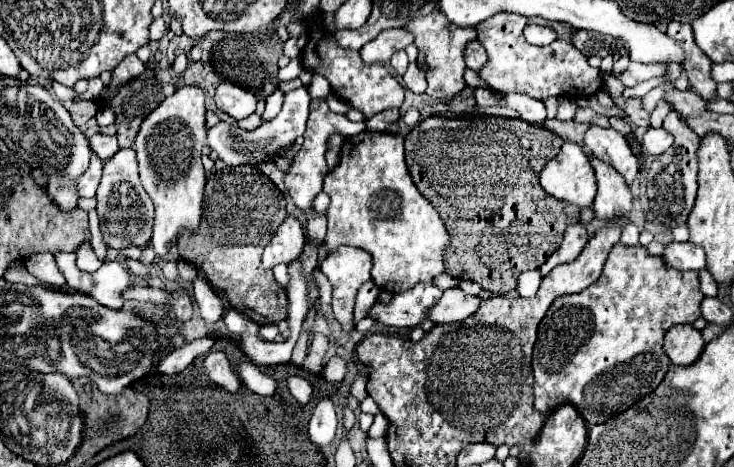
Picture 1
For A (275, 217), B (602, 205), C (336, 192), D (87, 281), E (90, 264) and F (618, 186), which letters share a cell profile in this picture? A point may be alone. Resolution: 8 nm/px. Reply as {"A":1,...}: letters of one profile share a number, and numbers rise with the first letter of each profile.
{"A":1,"B":2,"C":3,"D":4,"E":5,"F":2}

